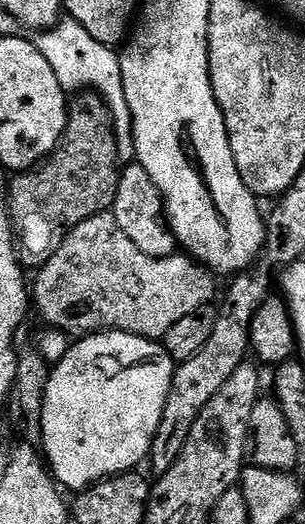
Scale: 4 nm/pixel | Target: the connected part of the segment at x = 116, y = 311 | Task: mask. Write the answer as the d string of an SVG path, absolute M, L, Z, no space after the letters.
M101 213L82 221L58 245L49 259L43 260L36 288L30 291L34 300L34 311L45 319L49 328L62 330L69 337L95 335L97 331L125 331L140 335L144 339L163 340L176 322L182 321L186 313L209 306L216 295L217 276L202 263L184 253L168 255L164 259L151 259L122 233L111 213Z

